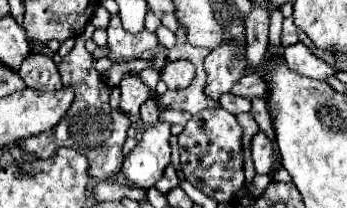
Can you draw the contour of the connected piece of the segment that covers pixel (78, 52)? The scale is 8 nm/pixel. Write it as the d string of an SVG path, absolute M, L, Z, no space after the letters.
M88 24L84 28L84 32L80 36L76 36L76 46L58 64L62 84L72 86L76 90L76 98L74 98L70 110L64 114L64 118L52 130L46 130L38 136L24 138L18 144L24 152L34 154L36 158L50 158L62 146L76 148L80 154L88 156L90 176L100 182L100 180L114 178L122 168L122 160L124 160L122 144L126 140L126 130L130 128L130 118L122 110L112 110L108 104L108 96L110 96L112 88L102 82L100 72L96 72L92 66L90 52L84 48L84 42L92 36L92 32L94 32L94 26Z

